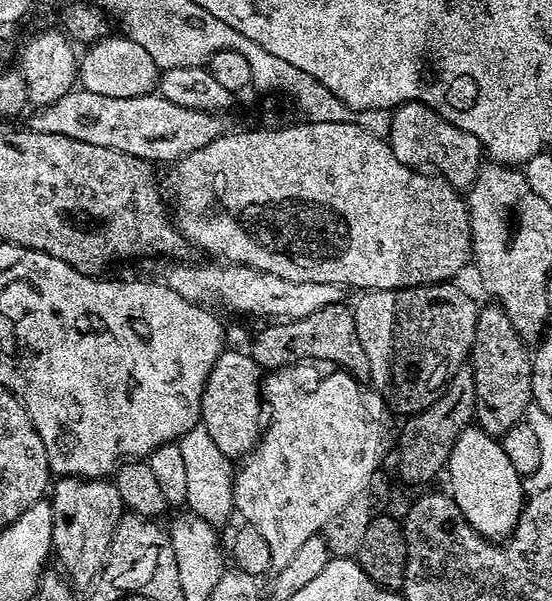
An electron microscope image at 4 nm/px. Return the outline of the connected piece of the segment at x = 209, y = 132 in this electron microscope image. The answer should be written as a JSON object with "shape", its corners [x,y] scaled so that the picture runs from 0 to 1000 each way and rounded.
{"shape":[[[130,145],[87,175],[72,175],[51,201],[47,213],[82,225],[125,225],[125,231],[147,231],[147,238],[170,238],[176,245],[205,245],[226,258],[254,261],[275,271],[315,271],[350,251],[364,251],[371,238],[402,228],[408,220],[404,195],[393,188],[350,185],[342,178],[321,178],[306,165],[279,153],[246,161],[168,158],[168,151]]]}

